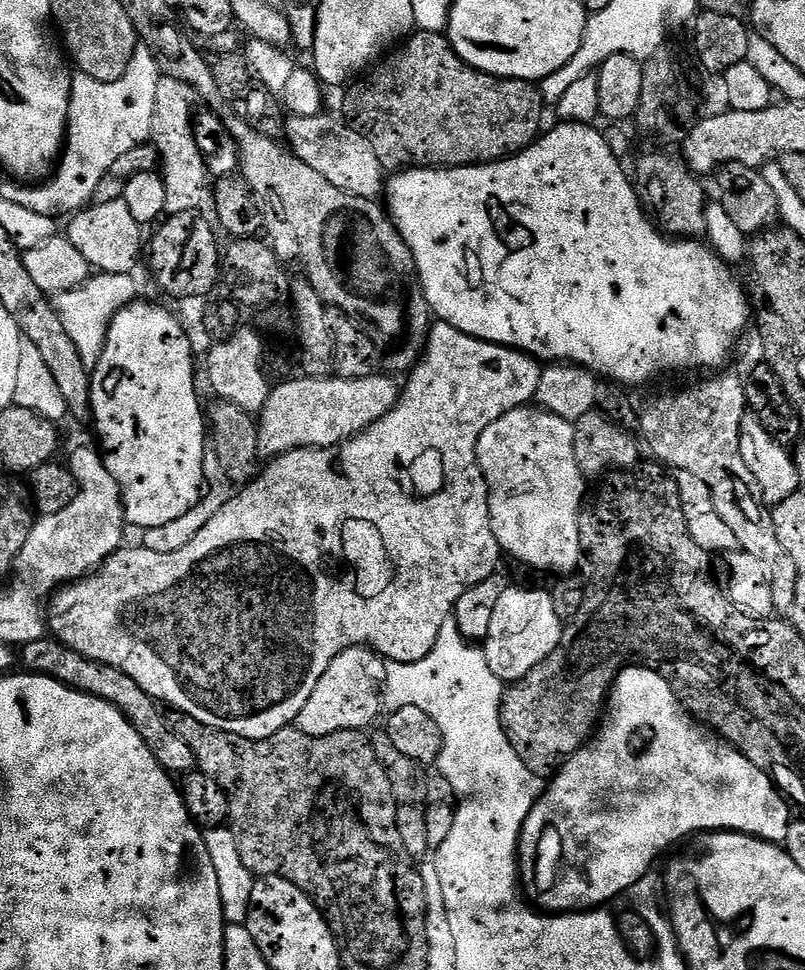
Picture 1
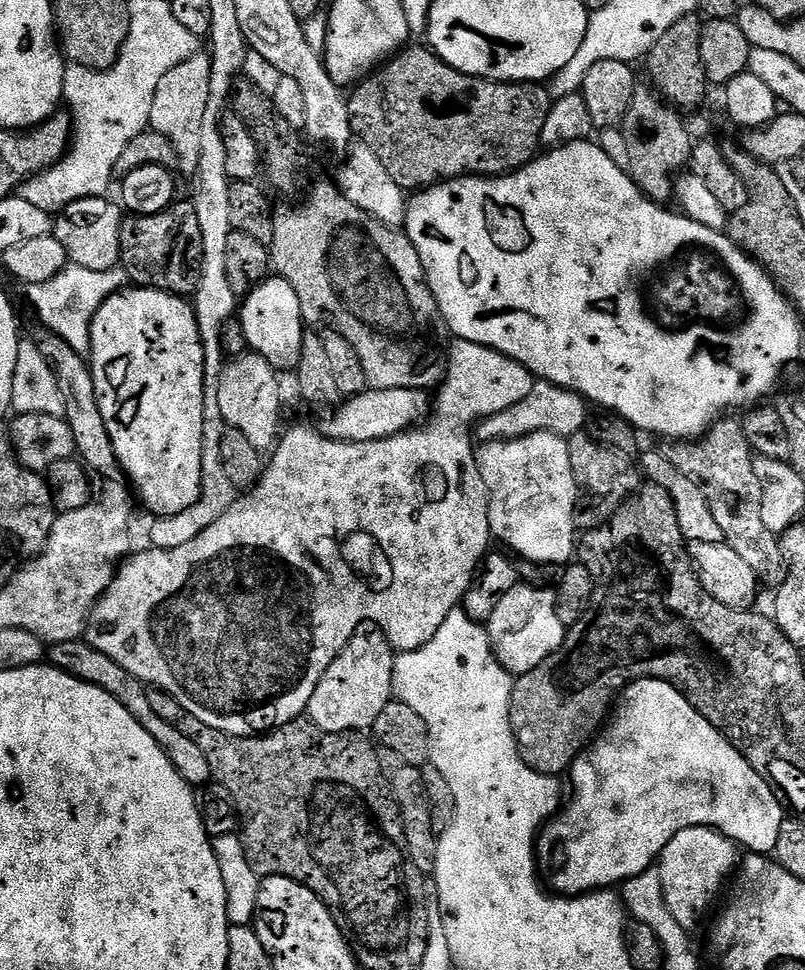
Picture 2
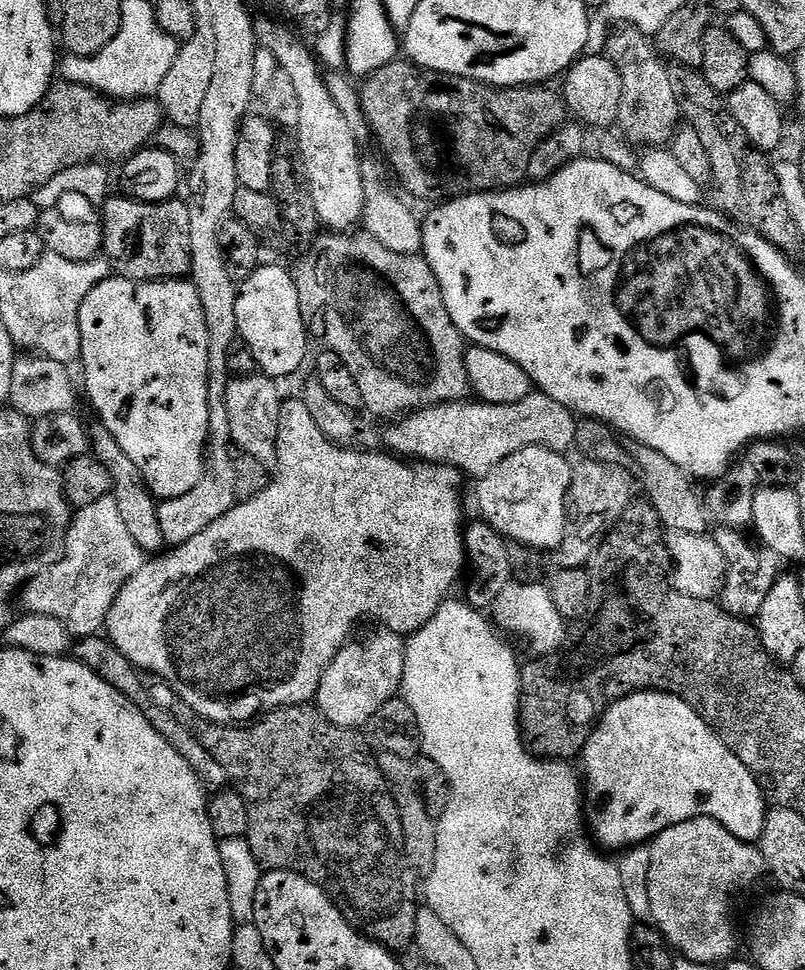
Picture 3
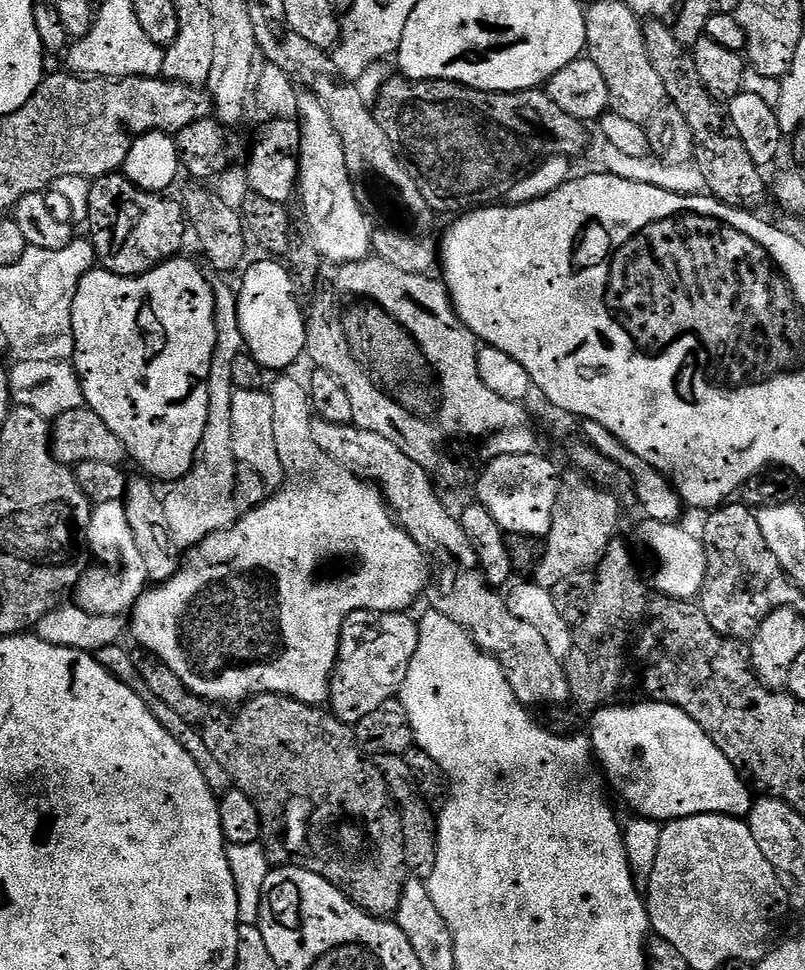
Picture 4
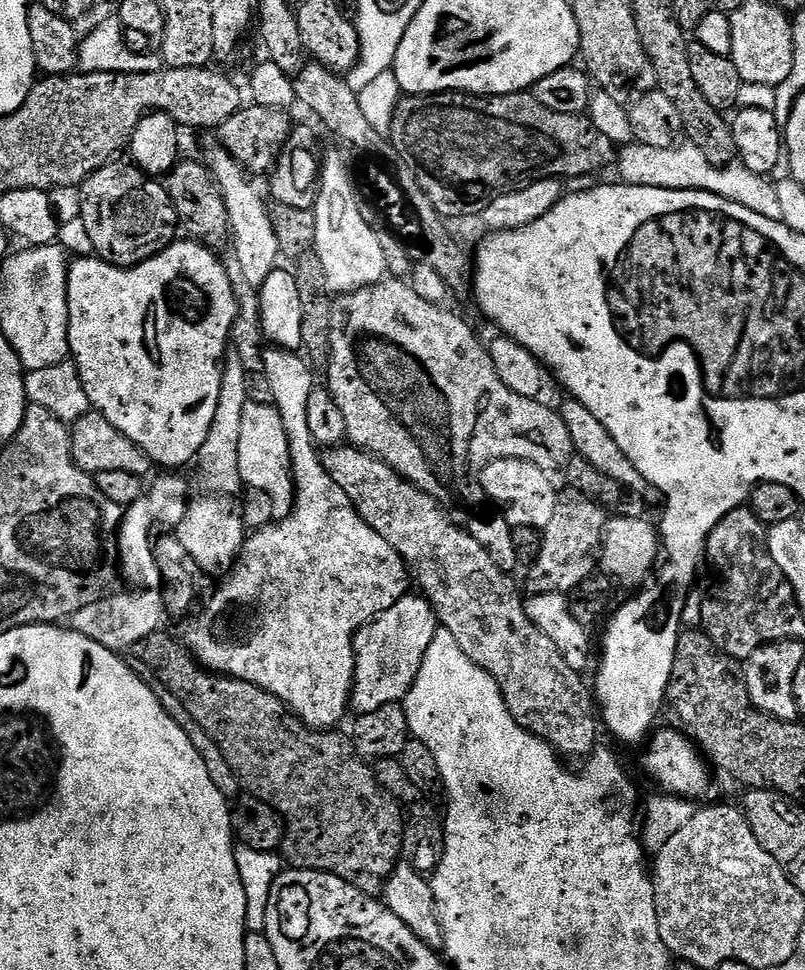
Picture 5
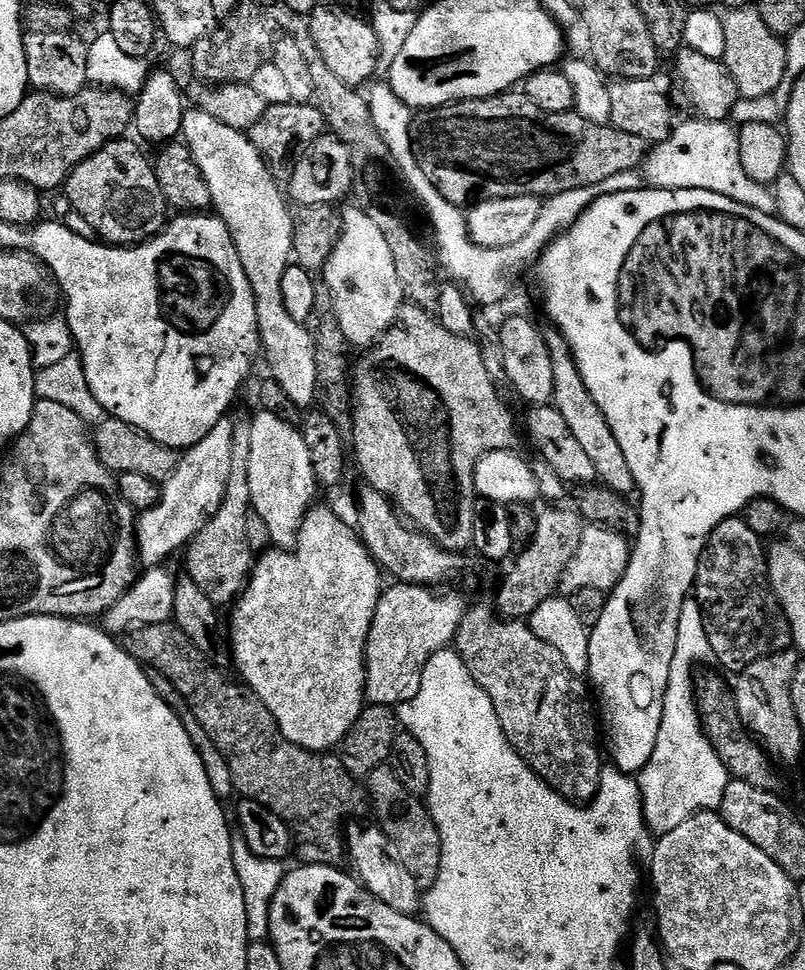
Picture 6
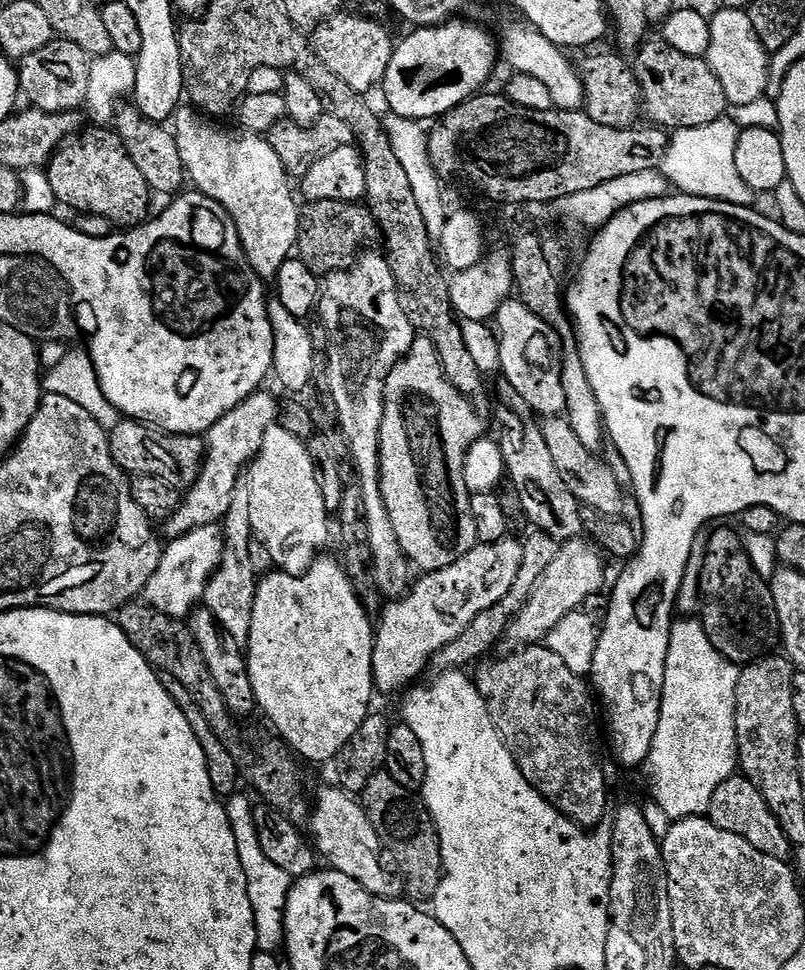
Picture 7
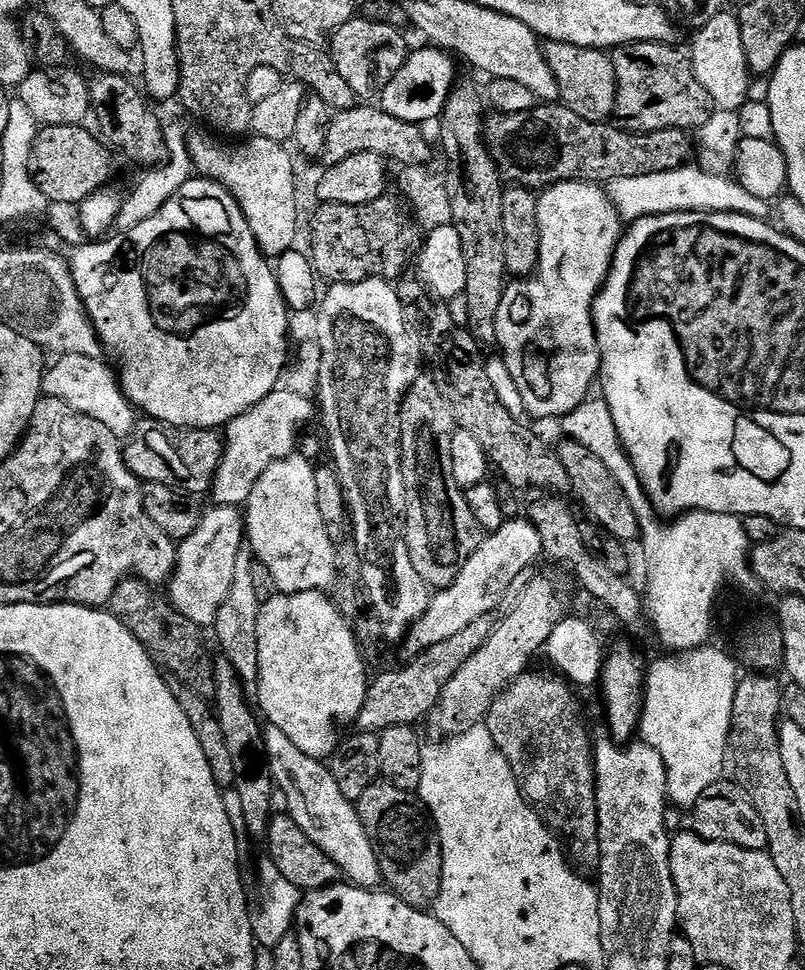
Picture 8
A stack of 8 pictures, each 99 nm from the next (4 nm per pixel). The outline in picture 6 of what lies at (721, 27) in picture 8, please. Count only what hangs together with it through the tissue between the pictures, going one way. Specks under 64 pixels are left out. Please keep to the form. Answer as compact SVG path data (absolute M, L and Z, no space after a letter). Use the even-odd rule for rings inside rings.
M759 7L729 8L723 13L722 19L726 34L726 50L722 59L730 70L741 96L760 98L776 93L786 74L787 43L774 35L766 26L766 22L762 22Z

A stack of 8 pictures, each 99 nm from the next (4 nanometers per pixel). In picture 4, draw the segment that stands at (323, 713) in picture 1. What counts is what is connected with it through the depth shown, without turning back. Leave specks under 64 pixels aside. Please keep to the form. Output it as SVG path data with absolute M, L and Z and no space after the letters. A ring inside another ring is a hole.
M355 612L346 618L340 635L340 653L336 659L336 669L332 671L332 685L328 691L328 704L332 715L344 724L356 725L366 718L366 714L374 714L382 702L397 699L401 686L406 682L406 670L410 670L410 662L414 658L414 650L418 650L420 626L415 619L411 620L408 612Z

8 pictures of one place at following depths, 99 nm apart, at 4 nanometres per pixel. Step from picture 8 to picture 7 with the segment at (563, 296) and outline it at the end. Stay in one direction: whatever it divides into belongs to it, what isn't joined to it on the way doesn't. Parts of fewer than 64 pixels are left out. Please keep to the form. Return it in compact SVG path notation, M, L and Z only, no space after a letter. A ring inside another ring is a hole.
M516 298L507 299L496 312L494 331L500 338L500 372L503 379L508 380L510 386L514 386L518 394L522 394L522 398L526 398L537 417L551 418L561 415L566 406L566 390L562 388L562 349L558 334L554 334L554 330L550 330L550 326L546 326L546 322L538 318L538 314L534 314Z

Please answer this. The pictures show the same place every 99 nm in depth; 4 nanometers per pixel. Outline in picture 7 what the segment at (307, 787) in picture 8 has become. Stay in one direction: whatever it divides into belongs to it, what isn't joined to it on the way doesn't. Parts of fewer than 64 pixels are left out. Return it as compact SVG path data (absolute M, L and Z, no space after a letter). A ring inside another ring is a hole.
M339 786L324 788L314 796L314 811L310 816L312 824L311 839L321 857L328 859L327 867L333 872L346 874L346 878L354 878L370 894L381 896L387 900L401 899L404 881L384 861L386 849L380 843L380 836L374 830L370 818L364 813L363 803L353 798Z

